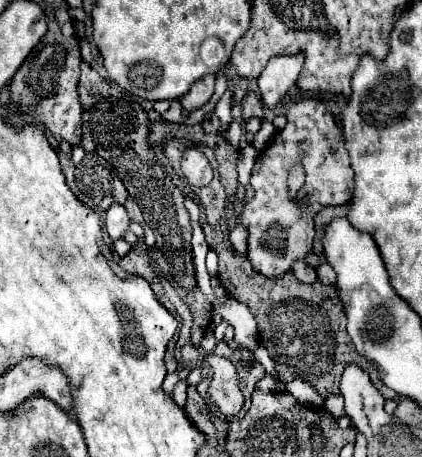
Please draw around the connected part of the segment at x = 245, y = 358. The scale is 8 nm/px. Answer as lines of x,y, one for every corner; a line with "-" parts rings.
218,342
218,346
214,348
214,352
222,352
228,360
232,360
232,364
236,366
236,372
238,372
238,380
242,384
242,390
246,394
252,394
254,390
254,382
262,378
264,374
264,368
262,364
252,356
252,354
244,354
244,352
234,352
226,346
226,342

